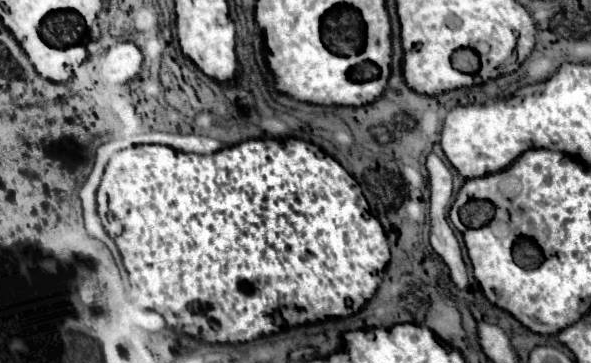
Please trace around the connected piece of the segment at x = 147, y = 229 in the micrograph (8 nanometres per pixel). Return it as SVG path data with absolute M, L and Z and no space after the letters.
M249 139L211 155L183 153L167 145L127 147L119 155L115 155L105 167L103 181L97 189L97 213L101 225L115 241L123 257L135 305L141 309L157 311L173 329L205 343L245 343L261 335L277 333L279 329L329 317L353 315L365 305L365 301L375 295L375 289L379 287L385 267L389 263L389 243L385 239L385 229L369 213L369 203L363 197L361 185L355 181L353 175L345 171L339 161L327 155L321 147L299 139Z

